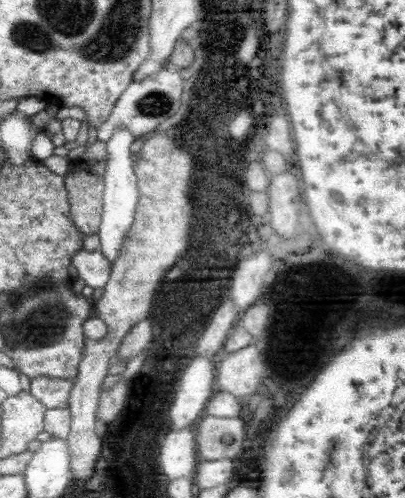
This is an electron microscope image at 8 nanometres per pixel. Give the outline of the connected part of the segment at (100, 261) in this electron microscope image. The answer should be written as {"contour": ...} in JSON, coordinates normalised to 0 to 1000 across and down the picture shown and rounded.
{"contour":[[[244,500],[227,508],[205,502],[183,518],[175,528],[193,542],[193,556],[207,562],[217,576],[242,580],[267,568],[274,544],[274,526],[267,524]]]}

